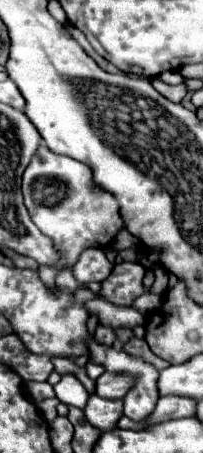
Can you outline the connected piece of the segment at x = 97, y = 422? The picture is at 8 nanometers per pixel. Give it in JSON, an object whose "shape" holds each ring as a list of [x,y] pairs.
{"shape":[[[89,396],[87,400],[87,406],[83,408],[83,414],[85,414],[85,420],[99,428],[101,432],[107,432],[107,430],[113,430],[119,422],[119,418],[123,416],[123,402],[121,400],[105,400],[105,398],[99,398],[99,396]]]}

